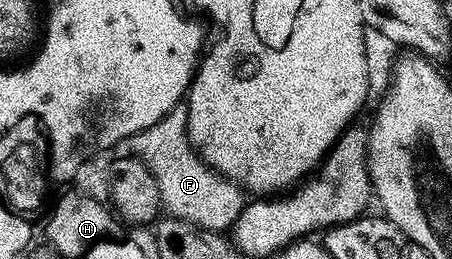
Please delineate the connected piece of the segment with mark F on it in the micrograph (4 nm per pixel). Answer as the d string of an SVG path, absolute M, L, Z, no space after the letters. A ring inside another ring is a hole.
M171 109L154 127L130 135L114 146L120 159L139 159L156 176L160 187L161 206L171 216L189 221L204 231L224 231L236 224L245 207L246 193L237 182L217 172L197 153L188 138L188 110Z

